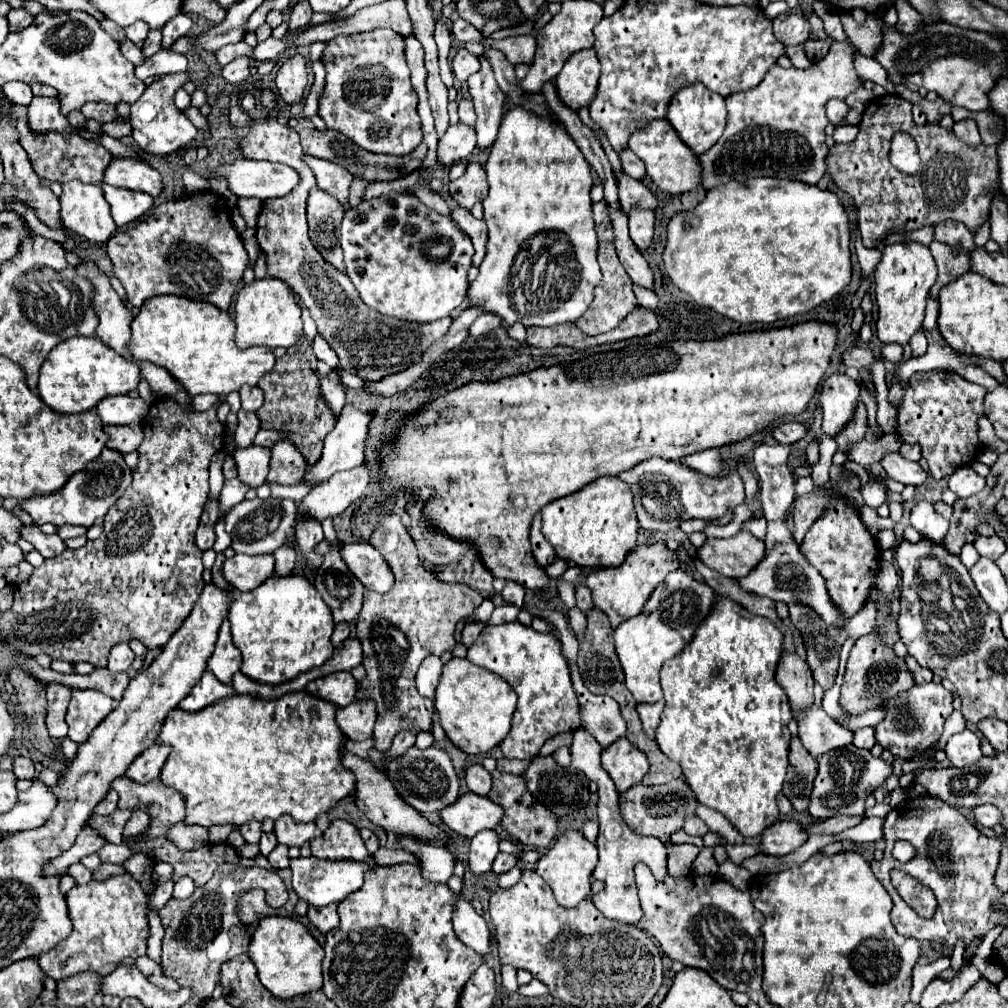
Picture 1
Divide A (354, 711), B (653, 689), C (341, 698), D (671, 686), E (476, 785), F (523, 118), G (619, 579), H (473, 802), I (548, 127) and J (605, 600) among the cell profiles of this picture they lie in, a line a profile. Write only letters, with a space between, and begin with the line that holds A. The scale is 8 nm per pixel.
A
B
C
D
E
F I
G J
H

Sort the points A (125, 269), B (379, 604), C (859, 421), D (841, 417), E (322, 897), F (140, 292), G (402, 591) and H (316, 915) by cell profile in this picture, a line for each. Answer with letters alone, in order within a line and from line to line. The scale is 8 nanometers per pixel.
A F
B G
C
D
E
H

